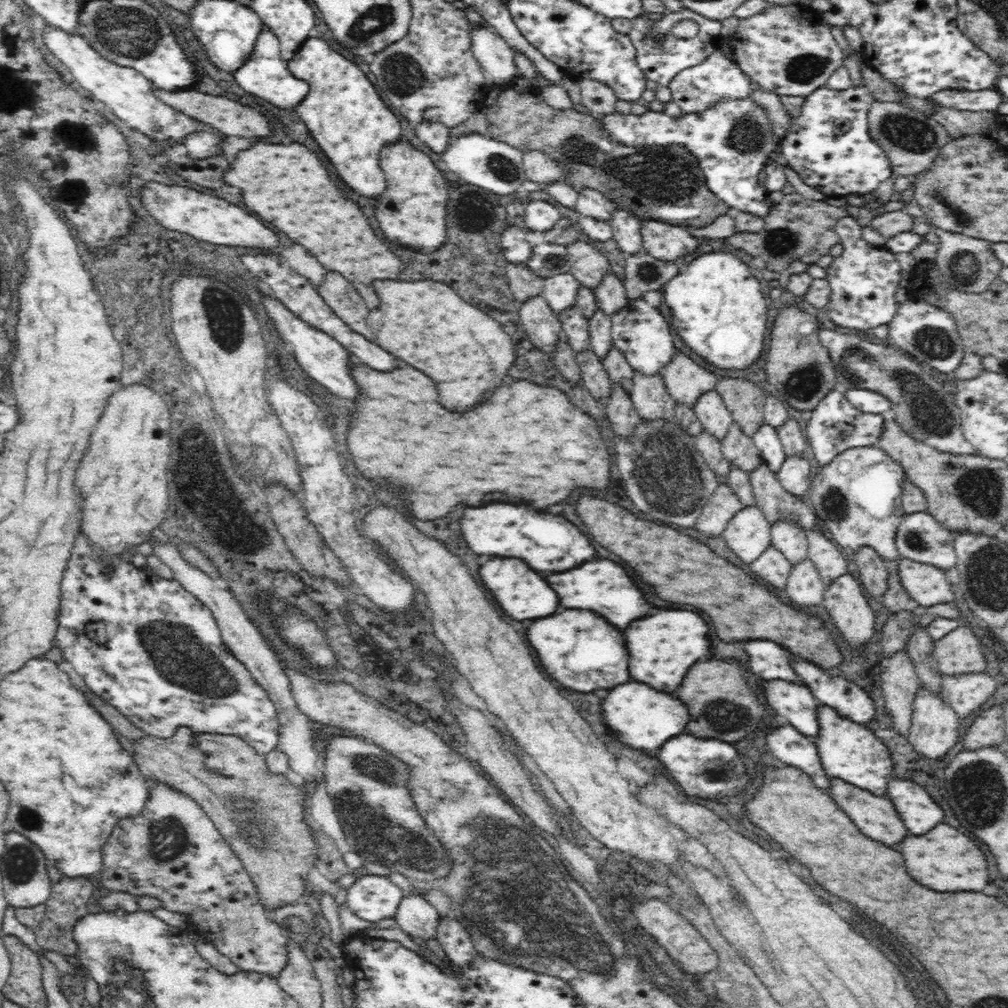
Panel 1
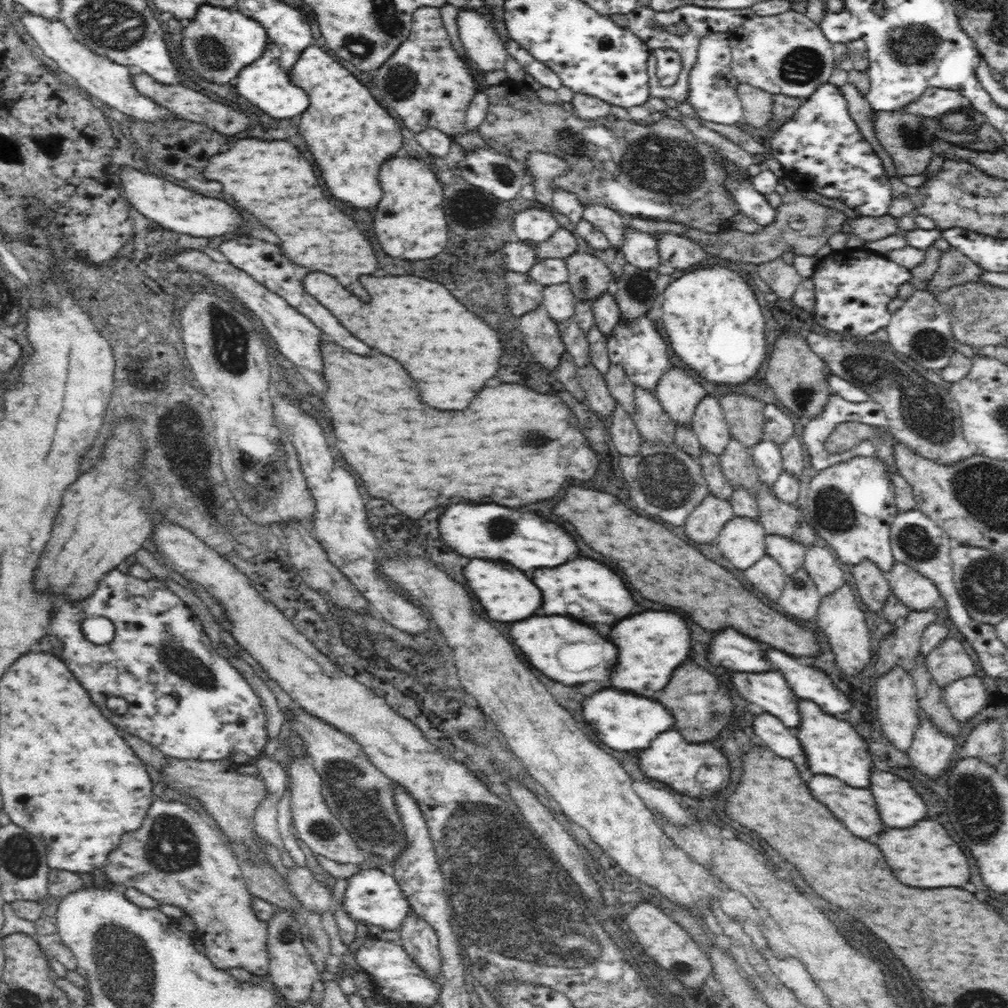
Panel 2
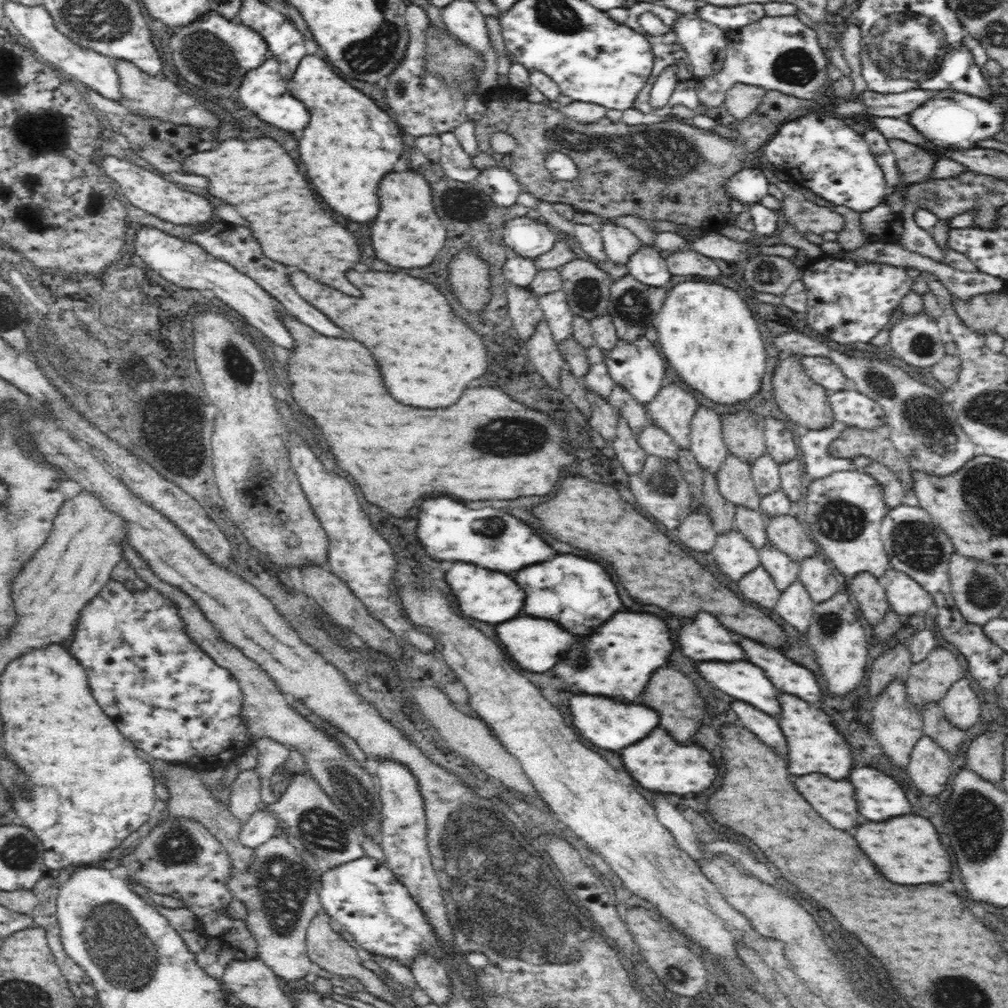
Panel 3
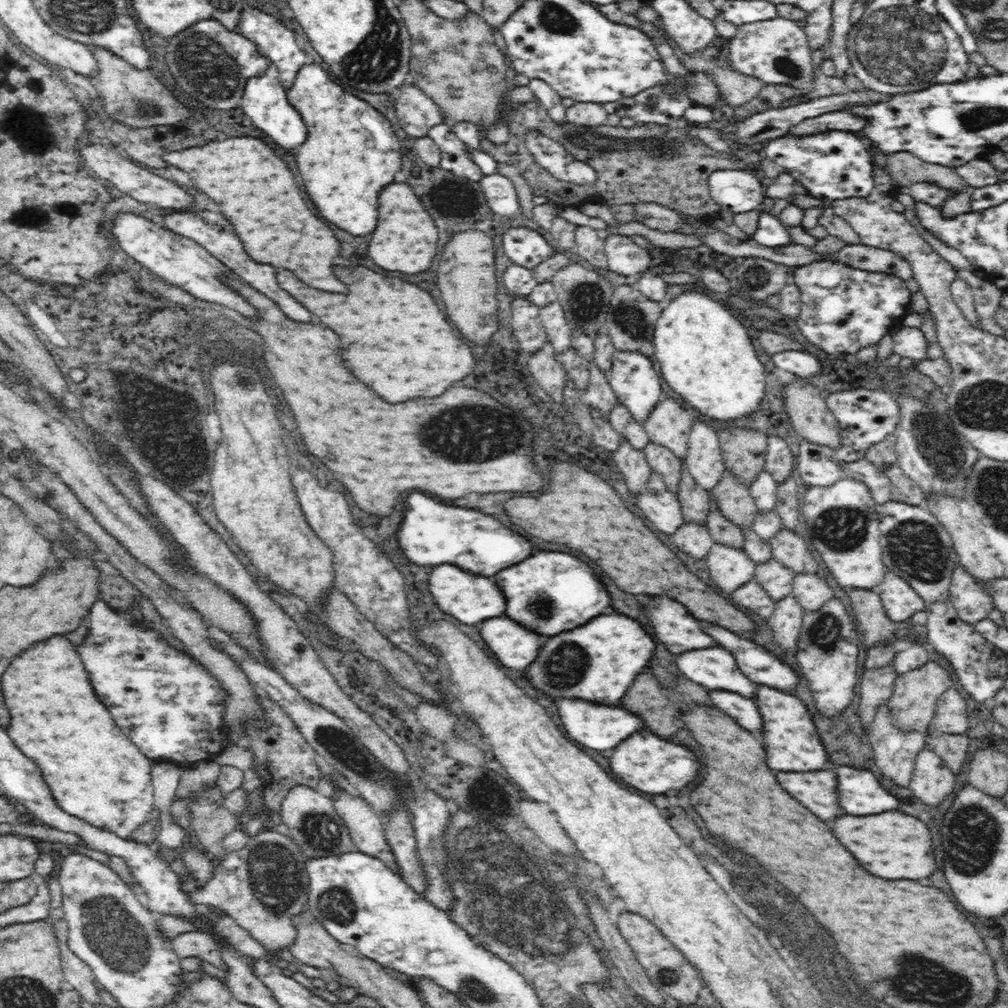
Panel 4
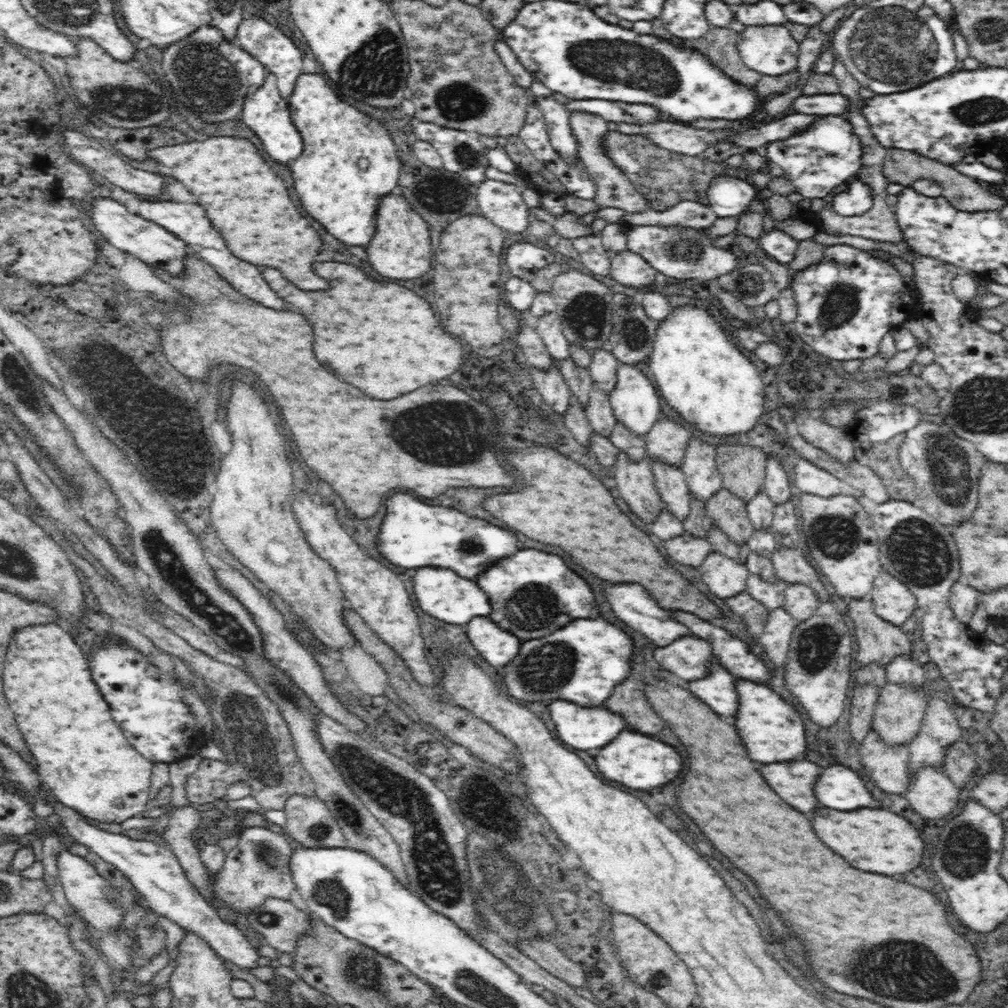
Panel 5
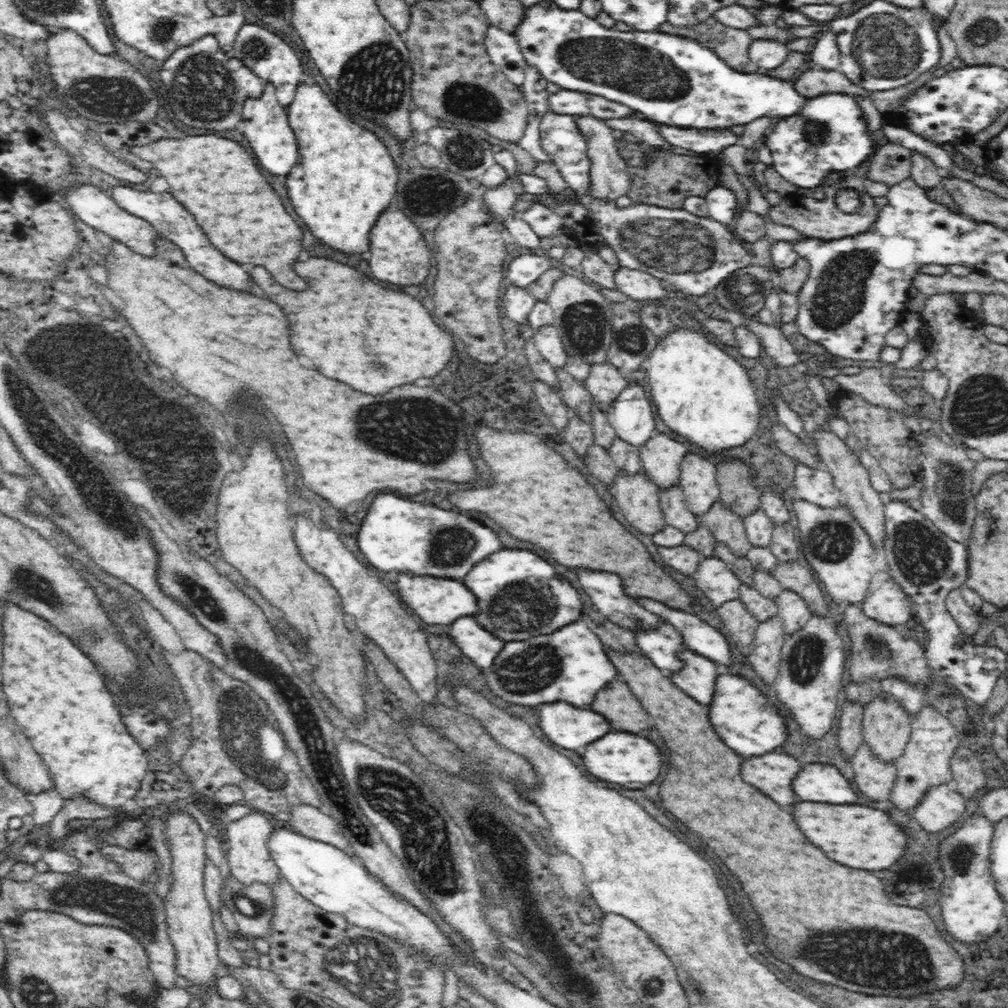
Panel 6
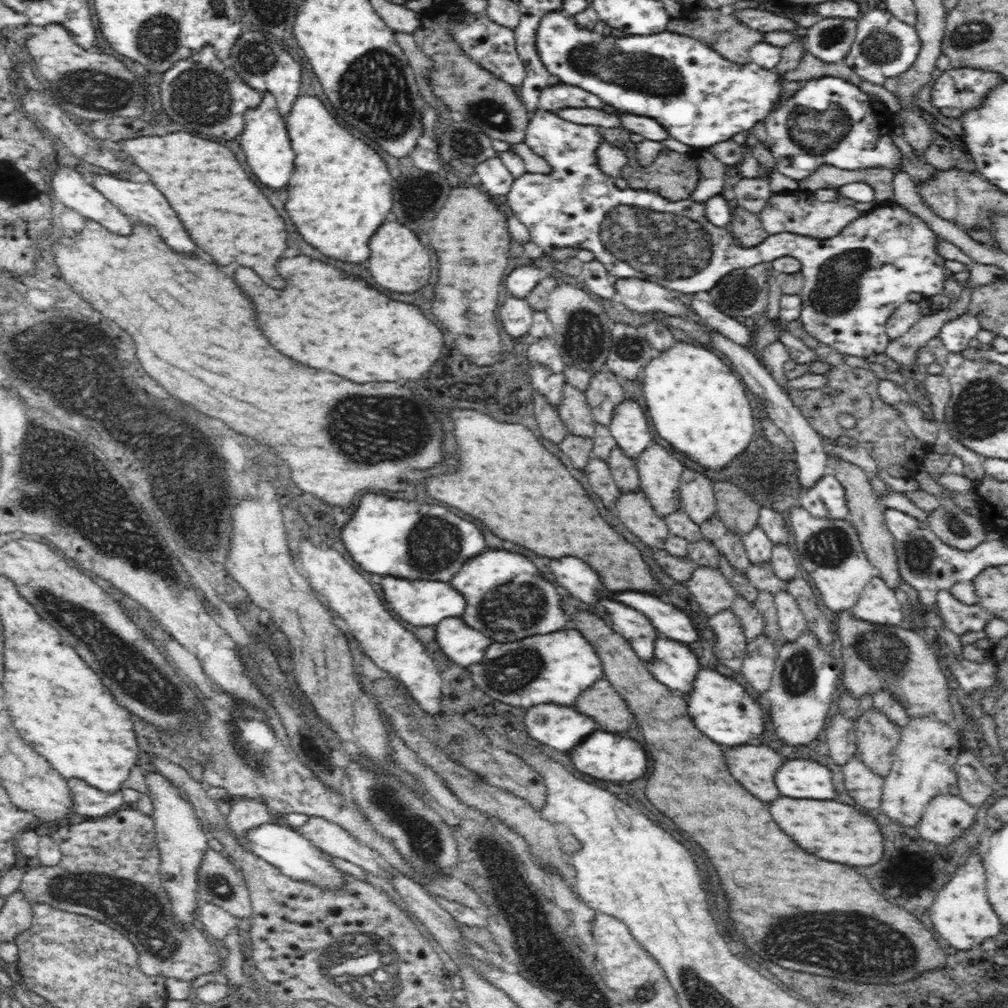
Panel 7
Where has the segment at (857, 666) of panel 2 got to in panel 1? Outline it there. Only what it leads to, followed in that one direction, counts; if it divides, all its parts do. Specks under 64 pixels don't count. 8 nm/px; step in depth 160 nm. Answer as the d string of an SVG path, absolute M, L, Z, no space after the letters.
M849 573L827 586L824 608L848 646L864 648L874 636L874 612L862 595L859 579Z

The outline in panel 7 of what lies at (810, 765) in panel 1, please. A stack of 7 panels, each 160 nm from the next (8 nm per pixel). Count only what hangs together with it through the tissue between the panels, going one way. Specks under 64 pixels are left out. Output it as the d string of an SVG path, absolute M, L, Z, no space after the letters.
M658 637L653 642L654 656L648 667L654 679L678 694L688 694L694 688L696 674L702 669L697 656L680 641Z

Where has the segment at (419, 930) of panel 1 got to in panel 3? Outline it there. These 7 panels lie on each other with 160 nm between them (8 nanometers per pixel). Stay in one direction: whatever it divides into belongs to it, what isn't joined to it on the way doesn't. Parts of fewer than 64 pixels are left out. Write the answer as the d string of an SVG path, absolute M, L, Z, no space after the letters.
M422 952L411 962L411 972L423 994L437 1005L446 1004L452 998L452 983L448 968L437 958Z

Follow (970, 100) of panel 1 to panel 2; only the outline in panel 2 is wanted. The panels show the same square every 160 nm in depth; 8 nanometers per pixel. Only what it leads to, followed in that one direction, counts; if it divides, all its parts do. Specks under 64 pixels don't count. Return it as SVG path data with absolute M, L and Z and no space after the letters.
M928 88L917 99L897 111L936 118L954 109L967 107L971 107L971 102L956 90Z

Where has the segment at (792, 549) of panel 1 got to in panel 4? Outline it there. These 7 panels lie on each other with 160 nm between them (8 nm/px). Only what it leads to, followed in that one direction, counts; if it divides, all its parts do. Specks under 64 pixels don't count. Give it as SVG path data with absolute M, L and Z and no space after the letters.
M775 558L755 566L754 578L775 603L791 594L794 577L795 574Z

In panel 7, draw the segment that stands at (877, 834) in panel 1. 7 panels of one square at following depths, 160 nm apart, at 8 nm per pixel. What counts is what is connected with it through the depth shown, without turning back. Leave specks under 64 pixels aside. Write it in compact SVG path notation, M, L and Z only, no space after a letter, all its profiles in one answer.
M757 744L730 746L724 750L726 764L732 776L760 800L774 800L780 796L774 786L774 772L782 764L782 756L778 756L772 748Z

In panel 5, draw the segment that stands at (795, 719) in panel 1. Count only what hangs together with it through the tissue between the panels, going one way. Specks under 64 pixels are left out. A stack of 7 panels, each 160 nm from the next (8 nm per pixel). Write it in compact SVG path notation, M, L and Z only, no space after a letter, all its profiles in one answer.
M684 635L678 637L672 644L663 647L654 648L654 660L658 662L664 668L664 670L670 671L673 677L680 683L685 681L700 680L700 678L706 678L709 672L709 666L714 663L719 664L715 660L713 650L710 644L705 640L699 639L695 635Z

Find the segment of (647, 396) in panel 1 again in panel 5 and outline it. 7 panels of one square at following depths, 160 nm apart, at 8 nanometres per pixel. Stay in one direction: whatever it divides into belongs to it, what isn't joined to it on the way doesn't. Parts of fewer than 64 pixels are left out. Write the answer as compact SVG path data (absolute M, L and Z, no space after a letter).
M657 458L651 459L655 486L664 507L682 521L690 514L690 492L680 467L670 466Z

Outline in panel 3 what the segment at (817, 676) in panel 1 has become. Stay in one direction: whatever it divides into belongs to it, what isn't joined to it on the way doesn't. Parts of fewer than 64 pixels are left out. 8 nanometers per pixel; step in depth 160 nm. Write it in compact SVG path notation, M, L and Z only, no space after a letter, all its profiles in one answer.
M730 632L730 636L738 638L736 642L744 650L746 658L754 666L764 670L766 679L776 689L801 698L814 706L820 705L822 691L812 671L785 657L779 648L762 646L752 639L740 638L740 634L734 632Z

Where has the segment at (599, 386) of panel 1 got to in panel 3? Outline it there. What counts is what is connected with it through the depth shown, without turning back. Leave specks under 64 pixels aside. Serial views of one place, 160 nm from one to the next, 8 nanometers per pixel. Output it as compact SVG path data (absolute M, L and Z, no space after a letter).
M585 390L584 394L590 403L590 426L606 441L616 438L616 426L619 418L618 411L602 396L598 396L591 390Z

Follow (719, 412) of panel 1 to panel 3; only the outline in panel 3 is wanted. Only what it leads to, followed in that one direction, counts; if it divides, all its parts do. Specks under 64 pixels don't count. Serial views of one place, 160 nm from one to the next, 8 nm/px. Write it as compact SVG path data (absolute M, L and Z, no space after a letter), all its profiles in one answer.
M699 406L691 424L691 444L689 449L695 461L704 471L716 474L729 454L723 439L720 416L703 406Z

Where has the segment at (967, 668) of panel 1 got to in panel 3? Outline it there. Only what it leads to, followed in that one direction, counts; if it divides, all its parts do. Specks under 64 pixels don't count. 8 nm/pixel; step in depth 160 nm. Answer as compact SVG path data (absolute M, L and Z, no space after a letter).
M943 648L929 652L924 660L912 664L909 672L906 696L919 711L927 703L942 700L948 689L966 675L958 656Z

